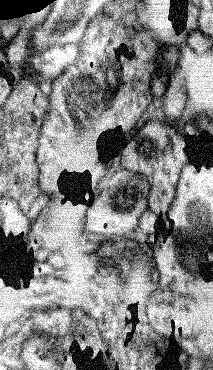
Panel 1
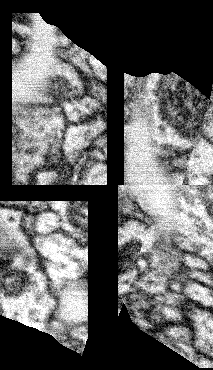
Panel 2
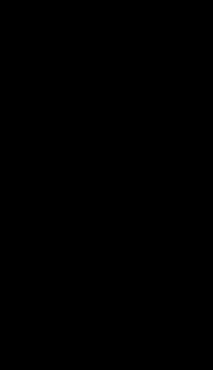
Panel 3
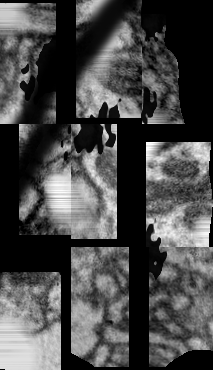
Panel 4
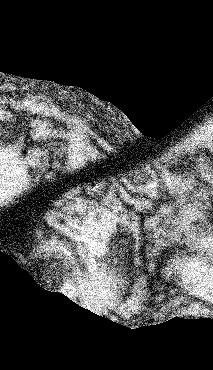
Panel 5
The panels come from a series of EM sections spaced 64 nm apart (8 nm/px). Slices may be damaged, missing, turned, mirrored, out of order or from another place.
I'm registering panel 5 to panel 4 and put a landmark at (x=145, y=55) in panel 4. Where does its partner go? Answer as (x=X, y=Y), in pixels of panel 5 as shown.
(x=153, y=306)

